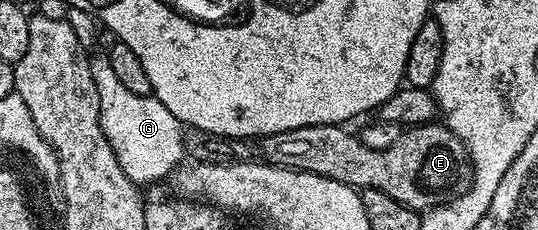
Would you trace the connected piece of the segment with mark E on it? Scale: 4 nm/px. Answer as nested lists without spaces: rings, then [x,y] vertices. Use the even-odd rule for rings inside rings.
[[[443,124],[407,127],[400,133],[395,144],[390,144],[390,148],[381,150],[366,148],[360,137],[353,131],[351,134],[343,125],[294,128],[290,132],[278,132],[261,138],[258,146],[260,146],[259,157],[270,166],[298,170],[302,174],[326,176],[330,180],[338,180],[338,184],[354,186],[360,192],[366,190],[386,192],[386,196],[398,200],[398,204],[417,212],[427,212],[433,206],[440,206],[443,202],[464,194],[472,183],[472,161],[468,159],[466,148],[462,140],[458,140],[458,136],[454,136],[454,132],[450,132]]]

